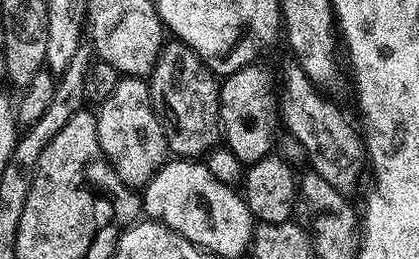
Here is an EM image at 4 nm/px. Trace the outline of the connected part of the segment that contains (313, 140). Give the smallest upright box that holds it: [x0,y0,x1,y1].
[277,61,365,193]

